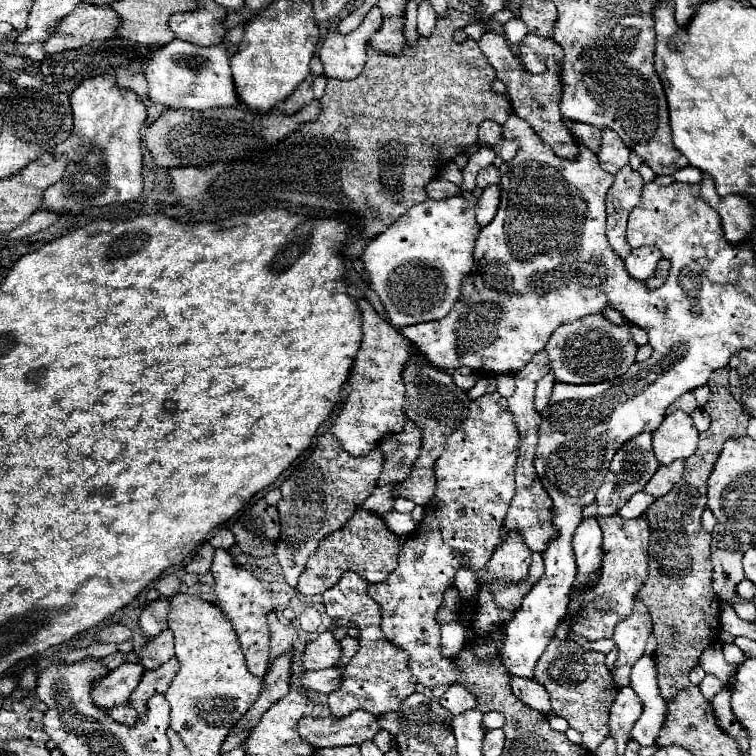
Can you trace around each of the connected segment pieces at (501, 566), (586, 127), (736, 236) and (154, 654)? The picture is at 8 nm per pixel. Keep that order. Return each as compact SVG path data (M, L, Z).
M509 532L509 536L503 540L501 548L493 554L487 576L491 578L505 578L505 580L525 580L531 564L531 552L527 544L521 540L519 532Z
M577 124L575 128L573 128L573 132L575 132L575 136L577 138L581 138L581 142L587 146L587 148L591 148L593 152L597 152L597 146L599 146L599 130L597 128L593 128L591 124Z
M703 176L699 186L701 186L699 188L701 198L713 210L719 212L719 216L723 220L725 238L731 244L745 240L745 236L749 236L749 232L753 230L753 224L755 224L753 206L745 198L721 198L721 196L717 196L715 184L713 184L713 180L709 180L709 176Z
M163 630L155 640L149 640L147 646L143 648L141 664L147 670L157 670L161 664L173 658L173 632Z

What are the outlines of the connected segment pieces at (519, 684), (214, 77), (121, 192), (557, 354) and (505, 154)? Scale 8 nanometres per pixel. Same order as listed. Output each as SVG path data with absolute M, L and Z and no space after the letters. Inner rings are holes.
M513 676L511 678L511 690L521 702L531 706L533 710L537 710L545 716L551 714L549 692L545 692L545 688L541 688L541 684L537 684L537 680L525 680L525 678Z
M233 28L223 44L201 48L197 44L189 44L185 40L171 40L165 46L153 48L151 56L145 58L141 66L141 74L147 80L147 98L155 104L163 104L165 108L187 108L187 110L207 110L207 108L227 108L239 106L231 68L229 68L229 46L237 46L243 38L243 28Z
M113 76L83 80L71 94L73 130L65 142L55 148L56 155L67 155L69 163L63 178L43 192L45 210L77 214L93 206L125 204L137 200L143 190L141 166L141 126L147 118L143 102L135 92L117 88Z
M593 314L559 326L549 338L545 352L549 356L549 368L555 374L555 380L565 384L593 384L625 374L627 364L635 362L637 346L631 342L627 326L617 328L605 316Z
M501 140L499 142L499 156L507 162L507 160L511 160L513 156L515 156L515 152L517 152L517 142L511 142L511 140Z

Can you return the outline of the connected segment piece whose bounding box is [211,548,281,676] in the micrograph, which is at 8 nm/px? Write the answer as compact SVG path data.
M221 548L215 552L211 574L215 578L215 596L217 596L215 604L233 622L233 628L235 628L235 632L241 640L241 648L245 652L249 672L253 672L255 676L265 676L267 660L269 660L269 638L271 638L269 636L269 626L267 626L267 614L281 604L279 596L265 590L263 584L253 574L235 566L229 552L221 550Z

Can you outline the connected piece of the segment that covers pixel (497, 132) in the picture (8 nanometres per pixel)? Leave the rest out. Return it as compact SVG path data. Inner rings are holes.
M485 120L479 128L479 144L497 144L501 138L501 126L497 126L493 120Z

